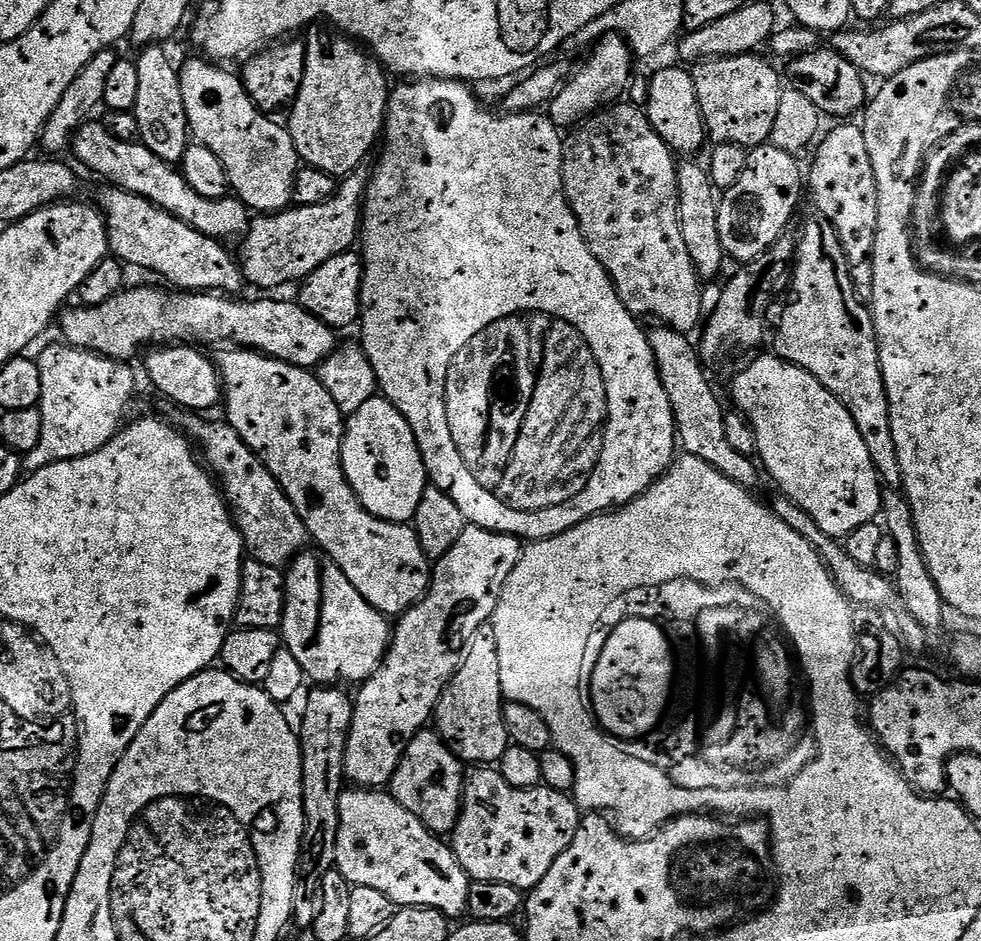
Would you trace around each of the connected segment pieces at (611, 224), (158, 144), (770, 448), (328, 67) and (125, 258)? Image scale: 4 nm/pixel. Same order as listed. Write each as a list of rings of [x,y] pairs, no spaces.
[[[616,102],[611,106],[605,107],[603,110],[589,116],[583,123],[573,127],[567,133],[569,134],[568,141],[564,144],[564,153],[559,157],[562,162],[564,193],[568,199],[569,206],[574,210],[574,214],[578,218],[578,226],[582,230],[582,234],[588,239],[588,245],[594,254],[594,258],[598,258],[598,262],[606,270],[608,277],[611,278],[618,298],[622,298],[626,310],[637,318],[653,316],[656,322],[659,322],[661,325],[673,328],[676,332],[688,334],[691,333],[690,330],[696,323],[698,323],[697,325],[701,323],[705,312],[704,300],[700,297],[702,281],[700,275],[696,273],[694,262],[690,262],[690,253],[686,250],[686,241],[682,238],[682,226],[678,218],[678,206],[680,205],[680,199],[678,198],[678,174],[676,173],[678,160],[668,144],[662,142],[662,138],[654,130],[654,126],[650,126],[645,109],[643,107],[635,108],[632,104],[622,103]]]
[[[163,45],[143,47],[134,63],[138,70],[138,102],[134,109],[140,131],[139,143],[145,144],[162,162],[173,166],[183,161],[190,143],[186,102],[182,102],[182,82],[177,61],[168,57]]]
[[[779,355],[760,356],[757,360],[750,361],[733,378],[732,396],[736,399],[735,407],[743,412],[745,418],[752,423],[752,429],[756,435],[756,456],[762,465],[763,471],[767,475],[769,472],[772,475],[773,482],[780,487],[777,489],[783,495],[789,496],[798,506],[802,506],[802,510],[806,510],[806,514],[810,514],[814,518],[814,522],[818,522],[818,526],[822,526],[822,530],[826,534],[837,538],[847,538],[854,530],[858,530],[858,526],[873,523],[881,515],[882,481],[880,475],[876,473],[876,467],[870,458],[870,453],[866,451],[866,442],[862,442],[862,434],[858,434],[858,426],[854,422],[854,418],[850,418],[850,410],[846,410],[846,406],[842,406],[842,402],[838,398],[834,398],[834,394],[830,394],[830,390],[826,390],[826,386],[822,386],[822,382],[818,382],[818,378],[814,378],[814,374],[810,374],[804,368],[799,368],[797,364],[789,364],[787,360]]]
[[[336,30],[332,31],[334,32],[307,33],[309,36],[308,40],[306,39],[305,76],[296,99],[290,105],[292,117],[286,120],[286,127],[294,138],[294,146],[301,161],[307,167],[317,168],[331,176],[343,178],[349,172],[355,172],[361,167],[360,163],[375,146],[376,139],[378,141],[381,139],[388,115],[390,76],[372,52],[361,47],[353,37]]]
[[[115,186],[105,187],[98,207],[108,228],[111,255],[125,265],[157,272],[169,280],[171,287],[185,292],[209,294],[240,294],[246,288],[244,273],[237,257],[224,249],[225,245],[212,236],[186,226],[174,214],[162,210],[154,202]]]

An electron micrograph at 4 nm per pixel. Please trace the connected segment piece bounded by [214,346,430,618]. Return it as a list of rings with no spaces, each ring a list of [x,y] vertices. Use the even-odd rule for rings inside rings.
[[[228,346],[220,351],[224,350],[225,352],[215,353],[214,363],[220,369],[220,379],[223,387],[226,389],[226,404],[228,400],[226,423],[240,435],[242,442],[246,442],[246,446],[250,446],[250,450],[254,450],[254,454],[258,454],[258,458],[270,470],[270,474],[274,474],[274,478],[282,486],[286,498],[290,498],[294,510],[298,510],[298,514],[302,518],[302,522],[306,526],[308,535],[314,541],[314,544],[316,540],[315,547],[323,552],[324,555],[330,557],[342,570],[342,574],[346,574],[346,578],[350,578],[354,590],[358,590],[358,594],[362,594],[362,598],[366,598],[366,602],[370,602],[370,606],[374,606],[379,612],[383,612],[385,616],[389,618],[403,616],[405,612],[410,611],[416,603],[422,600],[424,593],[428,591],[430,583],[430,561],[422,550],[415,527],[409,526],[408,524],[395,524],[394,522],[383,520],[374,514],[370,514],[354,494],[354,490],[344,473],[344,466],[340,457],[340,451],[344,445],[344,429],[346,427],[345,413],[340,411],[340,407],[334,402],[334,398],[330,398],[326,386],[322,386],[319,375],[313,374],[309,369],[299,368],[293,364],[287,364],[269,356],[263,356],[260,352],[254,352],[239,346]]]

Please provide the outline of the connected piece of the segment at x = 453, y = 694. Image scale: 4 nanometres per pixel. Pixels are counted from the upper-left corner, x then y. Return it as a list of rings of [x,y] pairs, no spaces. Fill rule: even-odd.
[[[485,626],[476,632],[470,641],[460,661],[460,668],[456,677],[444,689],[442,698],[436,704],[434,713],[434,728],[444,739],[450,751],[468,766],[496,766],[499,765],[502,754],[506,754],[508,745],[508,727],[504,721],[504,691],[498,670],[498,642],[491,627]]]

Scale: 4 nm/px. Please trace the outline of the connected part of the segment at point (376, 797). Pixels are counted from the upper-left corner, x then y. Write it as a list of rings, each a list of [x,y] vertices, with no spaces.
[[[352,786],[342,794],[336,868],[349,880],[349,885],[382,890],[382,894],[400,908],[437,908],[449,918],[463,917],[468,911],[468,895],[473,881],[458,862],[456,853],[440,840],[443,839],[410,814],[410,810],[403,808],[387,791]]]

